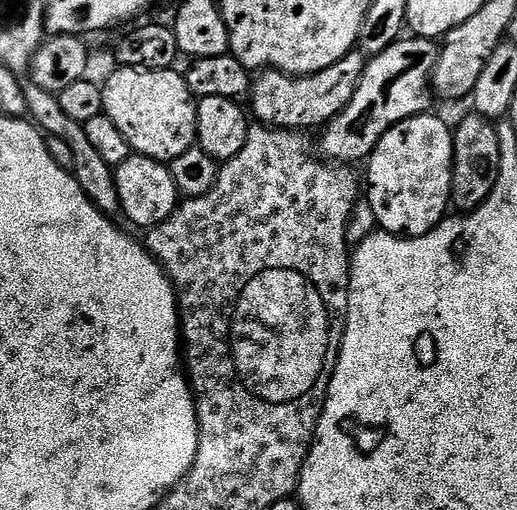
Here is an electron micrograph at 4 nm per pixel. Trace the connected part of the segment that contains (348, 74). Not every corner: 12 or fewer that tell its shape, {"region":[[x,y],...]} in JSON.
{"region":[[359,50],[313,75],[264,69],[251,114],[281,129],[327,125],[348,103]]}

